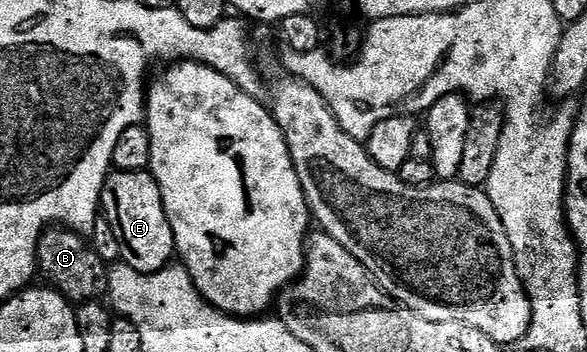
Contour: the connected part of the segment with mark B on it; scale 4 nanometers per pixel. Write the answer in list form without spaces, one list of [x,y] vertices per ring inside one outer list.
[[[47,228],[39,237],[39,247],[35,250],[38,273],[44,274],[51,281],[48,283],[72,304],[102,299],[111,284],[108,263],[97,256],[94,245],[83,238],[86,237],[82,233],[70,228]]]

